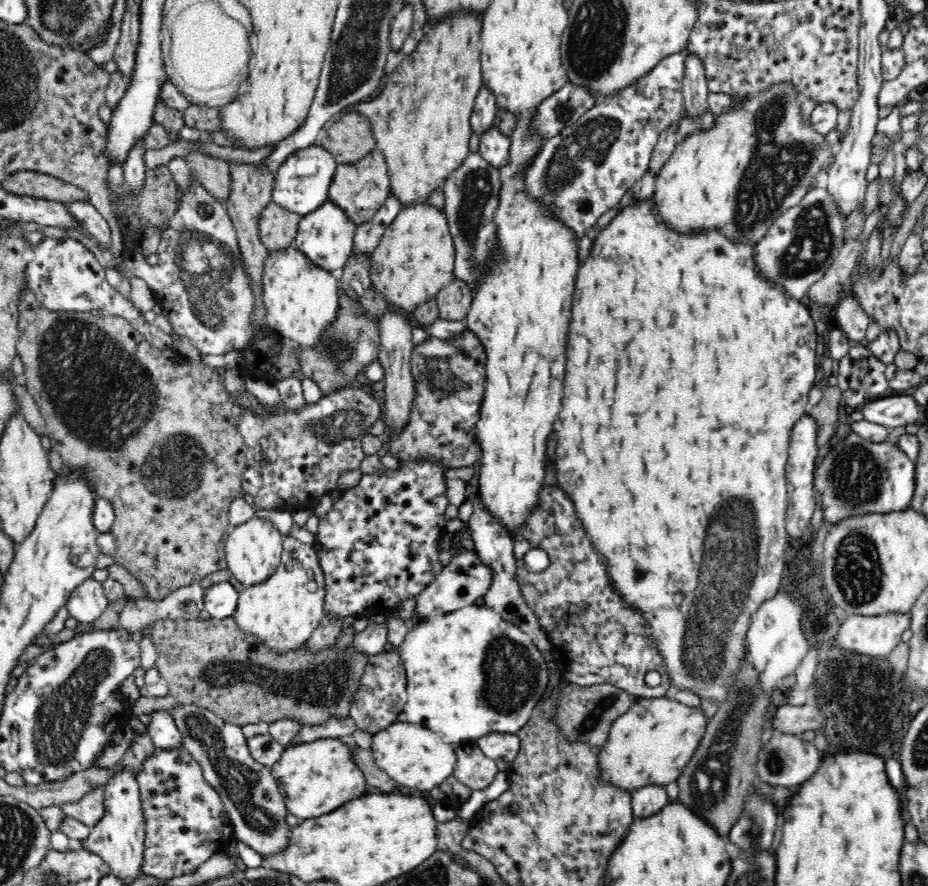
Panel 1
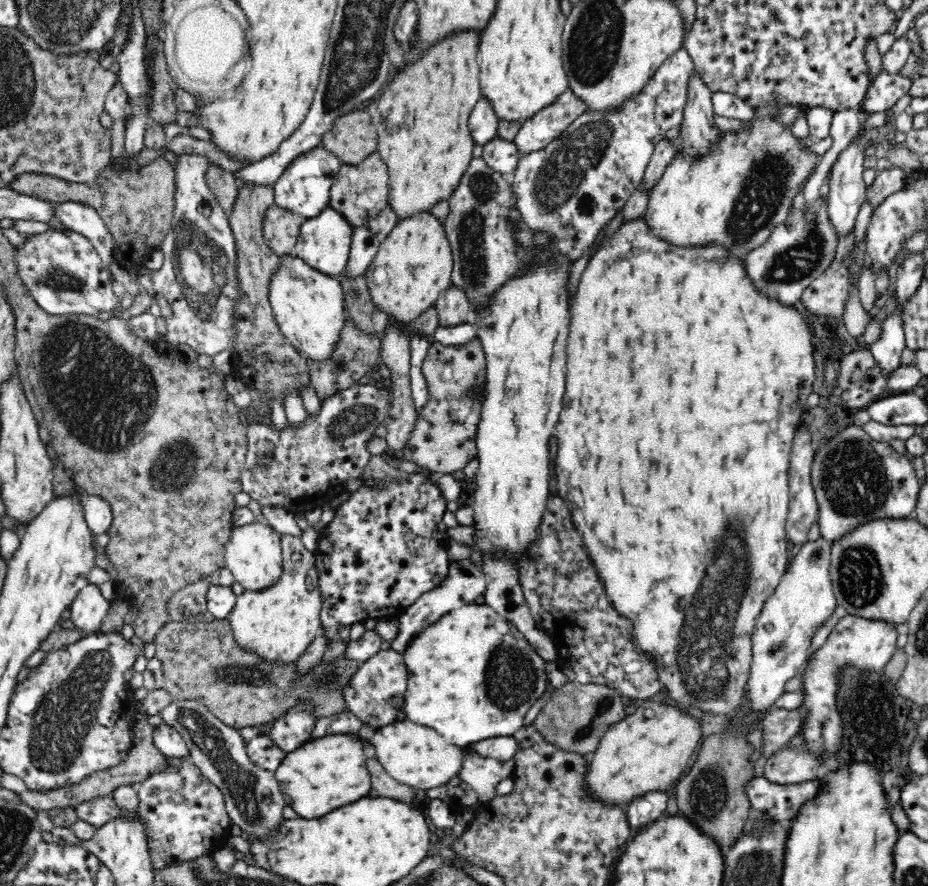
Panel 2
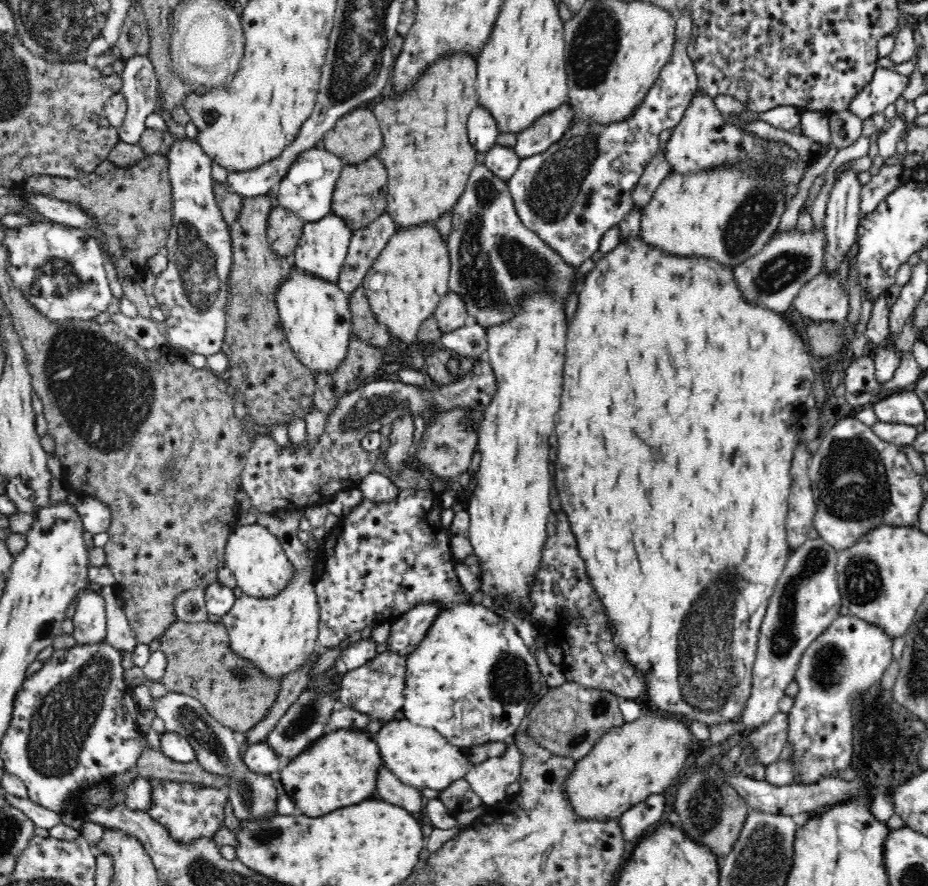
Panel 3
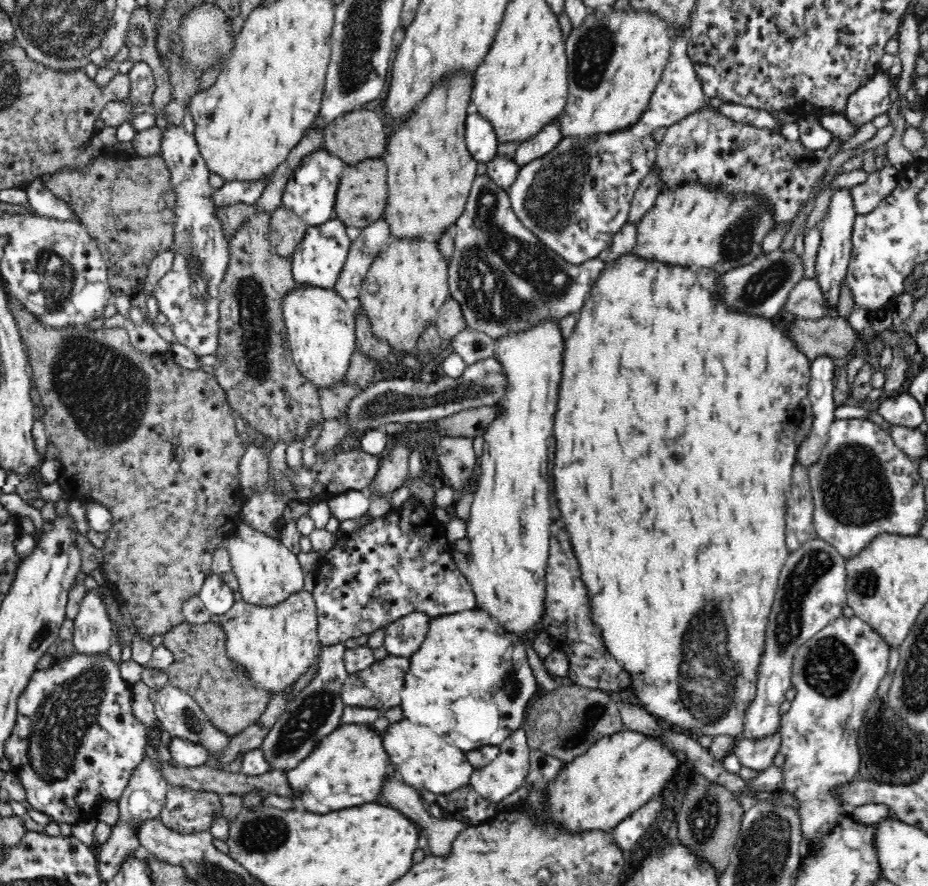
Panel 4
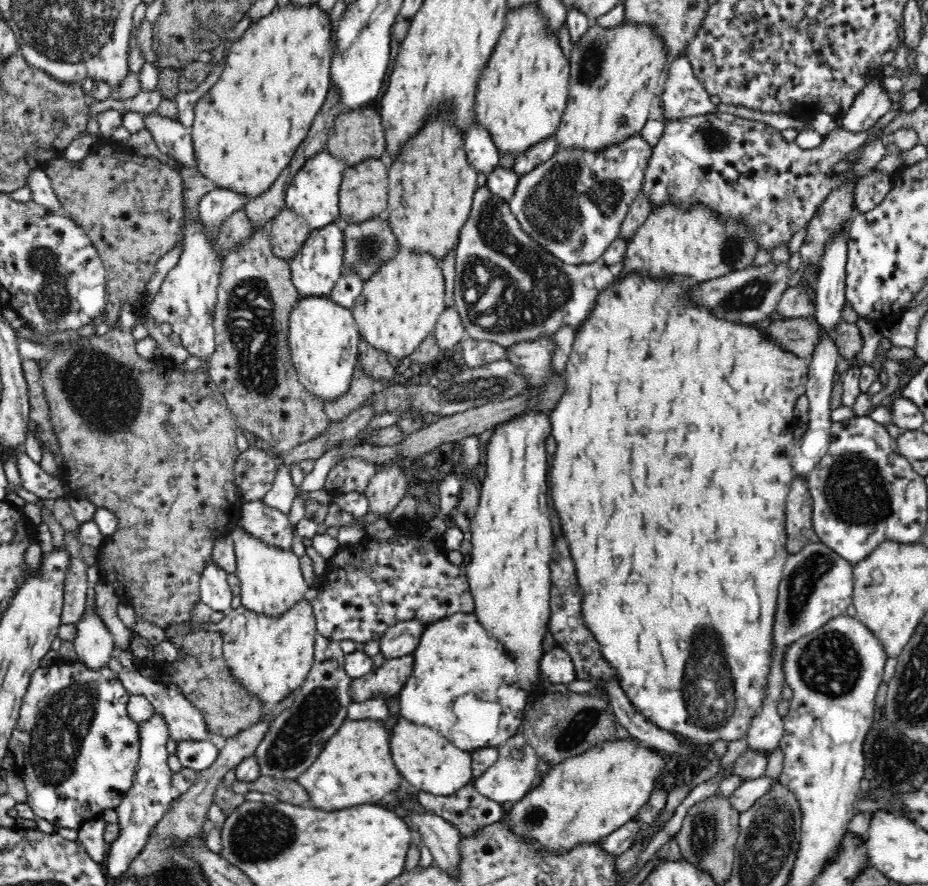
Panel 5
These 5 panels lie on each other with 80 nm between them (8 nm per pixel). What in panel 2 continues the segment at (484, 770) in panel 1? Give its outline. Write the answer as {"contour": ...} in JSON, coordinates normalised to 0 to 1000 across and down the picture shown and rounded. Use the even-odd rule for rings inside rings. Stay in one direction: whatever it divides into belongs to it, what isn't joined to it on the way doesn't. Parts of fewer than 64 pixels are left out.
{"contour":[[[508,843],[498,847],[498,856],[492,875],[513,892],[522,907],[534,898],[534,885],[541,878],[551,877],[554,869],[554,857],[541,861],[519,853]]]}

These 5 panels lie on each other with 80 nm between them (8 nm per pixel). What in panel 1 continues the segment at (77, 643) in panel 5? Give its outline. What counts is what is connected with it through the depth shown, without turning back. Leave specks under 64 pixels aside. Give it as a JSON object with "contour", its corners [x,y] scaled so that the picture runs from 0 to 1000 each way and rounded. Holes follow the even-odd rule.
{"contour":[[[97,650],[78,666],[72,687],[74,695],[82,698],[84,703],[95,704],[95,702],[100,703],[112,691],[116,681],[110,657]]]}

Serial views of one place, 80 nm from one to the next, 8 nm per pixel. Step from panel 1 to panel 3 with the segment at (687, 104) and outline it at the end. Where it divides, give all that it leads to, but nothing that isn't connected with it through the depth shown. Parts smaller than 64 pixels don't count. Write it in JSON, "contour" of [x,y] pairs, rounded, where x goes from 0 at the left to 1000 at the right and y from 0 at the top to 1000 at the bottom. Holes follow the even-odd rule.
{"contour":[[[752,99],[748,104],[748,111],[744,113],[735,135],[723,147],[722,157],[716,165],[718,178],[726,194],[744,196],[744,194],[769,190],[778,183],[806,185],[804,182],[806,178],[819,178],[821,174],[819,155],[796,147],[793,142],[782,141],[781,132],[774,125],[768,111],[763,108],[761,103]]]}

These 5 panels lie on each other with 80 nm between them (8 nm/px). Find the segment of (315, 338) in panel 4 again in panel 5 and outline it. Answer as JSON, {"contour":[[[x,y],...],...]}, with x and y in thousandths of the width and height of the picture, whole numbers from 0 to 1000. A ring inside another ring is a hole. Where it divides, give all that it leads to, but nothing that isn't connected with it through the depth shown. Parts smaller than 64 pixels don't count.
{"contour":[[[355,334],[321,336],[310,354],[311,396],[322,430],[344,451],[360,451],[377,438],[386,406],[386,372],[377,348]]]}

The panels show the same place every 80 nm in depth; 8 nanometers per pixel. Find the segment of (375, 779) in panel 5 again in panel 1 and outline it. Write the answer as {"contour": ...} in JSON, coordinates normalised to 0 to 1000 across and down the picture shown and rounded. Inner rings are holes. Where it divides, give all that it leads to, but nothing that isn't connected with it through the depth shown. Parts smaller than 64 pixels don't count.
{"contour":[[[350,833],[308,842],[302,858],[292,865],[292,871],[304,889],[311,919],[325,926],[343,923],[394,894],[392,874],[379,860],[375,841],[373,834]]]}

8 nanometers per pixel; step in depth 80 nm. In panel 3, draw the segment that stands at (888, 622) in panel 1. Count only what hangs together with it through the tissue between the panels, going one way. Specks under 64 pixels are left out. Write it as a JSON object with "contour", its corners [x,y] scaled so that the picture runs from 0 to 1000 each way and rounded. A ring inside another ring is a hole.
{"contour":[[[905,694],[901,700],[897,701],[897,704],[885,716],[880,718],[879,722],[875,723],[875,727],[866,735],[864,743],[862,744],[858,761],[857,767],[860,770],[861,779],[860,784],[856,789],[855,798],[850,804],[850,836],[853,837],[856,842],[855,858],[857,862],[863,862],[863,875],[859,880],[860,885],[877,885],[881,883],[886,876],[899,876],[895,874],[897,869],[909,869],[909,867],[916,867],[916,856],[918,856],[918,791],[921,790],[921,787],[935,779],[940,772],[944,772],[946,767],[950,765],[953,756],[957,754],[957,749],[961,747],[962,743],[962,722],[963,718],[959,718],[956,713],[953,713],[953,710],[949,707],[944,707],[943,704],[938,704],[928,698],[925,698],[920,694]]]}

